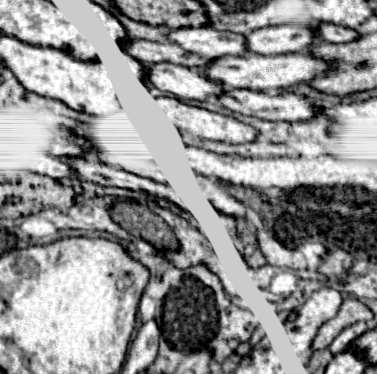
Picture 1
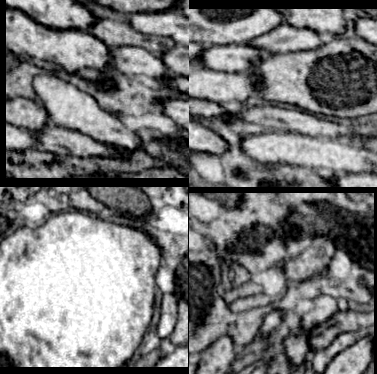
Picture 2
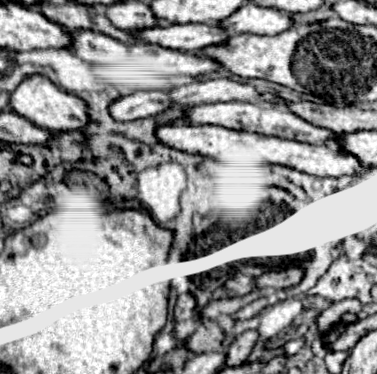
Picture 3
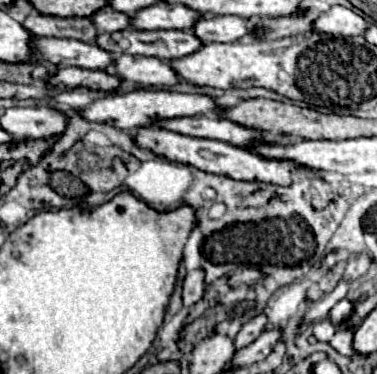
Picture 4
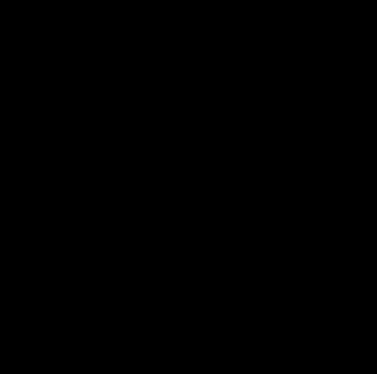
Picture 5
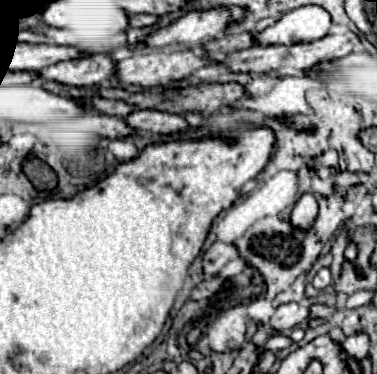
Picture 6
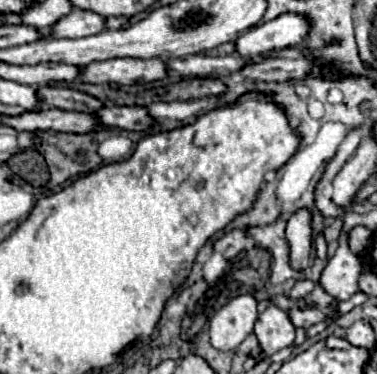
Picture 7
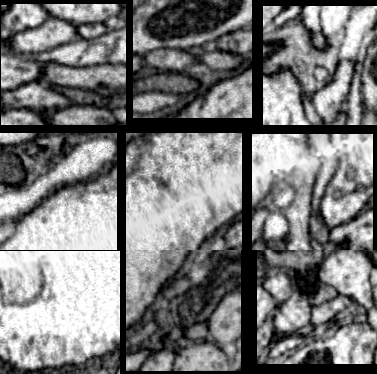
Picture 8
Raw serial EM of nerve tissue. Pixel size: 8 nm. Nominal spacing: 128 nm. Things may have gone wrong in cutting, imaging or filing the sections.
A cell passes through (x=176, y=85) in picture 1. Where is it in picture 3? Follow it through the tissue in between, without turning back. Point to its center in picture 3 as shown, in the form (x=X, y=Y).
(x=101, y=48)

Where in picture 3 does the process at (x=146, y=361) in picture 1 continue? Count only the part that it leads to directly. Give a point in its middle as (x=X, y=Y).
(x=185, y=310)

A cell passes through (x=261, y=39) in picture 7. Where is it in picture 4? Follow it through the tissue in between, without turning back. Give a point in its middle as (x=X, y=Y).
(x=339, y=21)

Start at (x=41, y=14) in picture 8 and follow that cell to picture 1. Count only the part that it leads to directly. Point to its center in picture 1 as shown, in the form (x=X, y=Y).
(x=206, y=42)

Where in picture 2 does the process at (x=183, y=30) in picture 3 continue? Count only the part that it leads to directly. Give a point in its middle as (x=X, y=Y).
(x=239, y=58)

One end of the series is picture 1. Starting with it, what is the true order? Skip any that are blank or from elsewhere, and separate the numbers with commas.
1, 2, 3, 4, 6, 7, 8

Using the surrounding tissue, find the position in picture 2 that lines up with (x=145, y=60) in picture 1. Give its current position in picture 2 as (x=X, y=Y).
(x=142, y=55)

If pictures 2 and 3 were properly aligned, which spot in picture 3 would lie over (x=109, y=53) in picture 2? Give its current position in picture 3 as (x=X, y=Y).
(x=98, y=50)

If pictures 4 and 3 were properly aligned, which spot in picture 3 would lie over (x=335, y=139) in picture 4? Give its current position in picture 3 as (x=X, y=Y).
(x=330, y=129)

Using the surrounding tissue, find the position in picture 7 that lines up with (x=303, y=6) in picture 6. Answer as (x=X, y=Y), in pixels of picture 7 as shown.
(x=303, y=6)

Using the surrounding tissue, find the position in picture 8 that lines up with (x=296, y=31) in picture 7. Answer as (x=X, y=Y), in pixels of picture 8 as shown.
(x=300, y=39)

